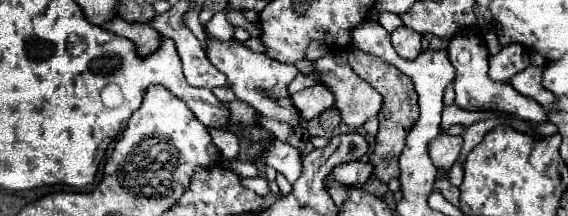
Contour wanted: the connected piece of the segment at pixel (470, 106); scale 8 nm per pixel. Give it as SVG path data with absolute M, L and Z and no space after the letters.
M457 33L447 49L449 61L455 67L455 79L453 79L453 89L455 89L455 105L467 111L505 111L511 113L519 119L525 121L533 121L533 123L543 123L547 121L545 117L545 109L521 95L519 91L515 91L511 87L511 83L503 83L503 81L493 81L487 77L487 49L485 49L485 41L481 35L477 33Z

